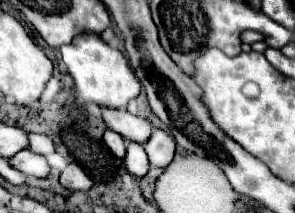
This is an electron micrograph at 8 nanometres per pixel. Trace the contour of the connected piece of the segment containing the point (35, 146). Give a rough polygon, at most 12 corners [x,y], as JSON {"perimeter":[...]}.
{"perimeter":[[27,134],[27,148],[35,154],[53,152],[53,142],[45,134]]}

